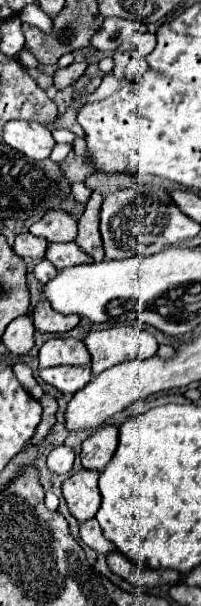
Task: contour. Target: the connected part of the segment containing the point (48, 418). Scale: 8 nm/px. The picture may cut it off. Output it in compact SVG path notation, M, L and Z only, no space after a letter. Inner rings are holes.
M45 393L45 395L41 397L41 405L43 405L43 419L41 419L41 423L39 423L39 427L37 427L35 437L31 439L31 443L39 443L39 441L49 433L49 429L51 429L53 423L55 423L55 411L57 411L57 401L55 401L55 397Z

